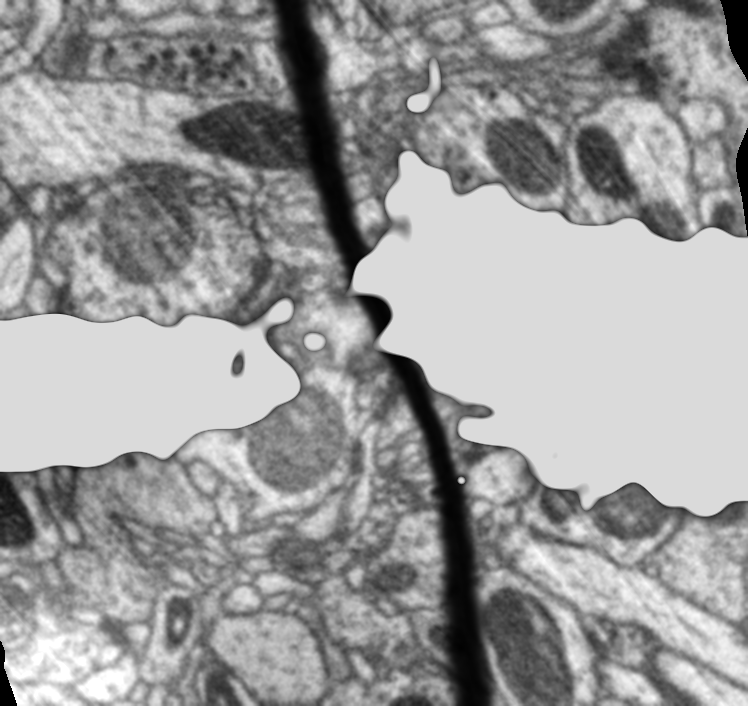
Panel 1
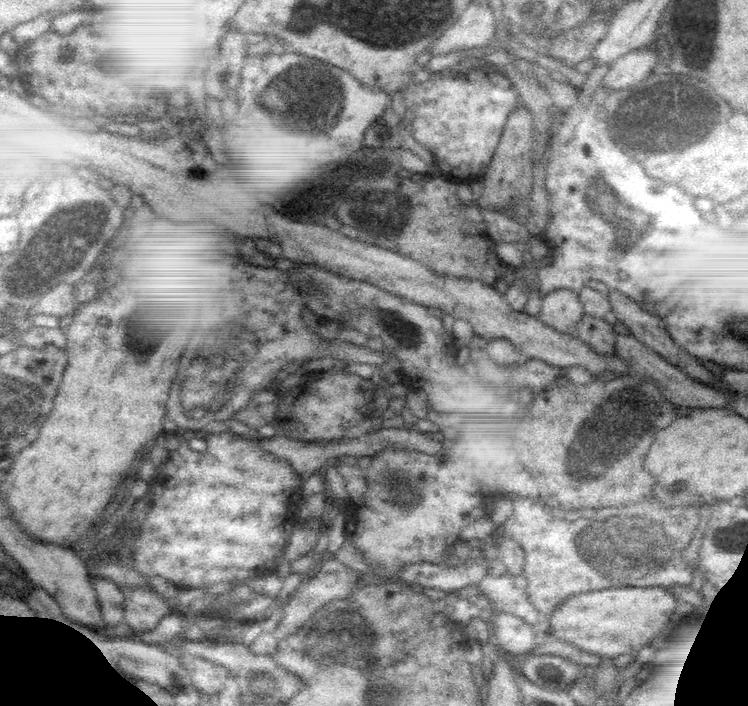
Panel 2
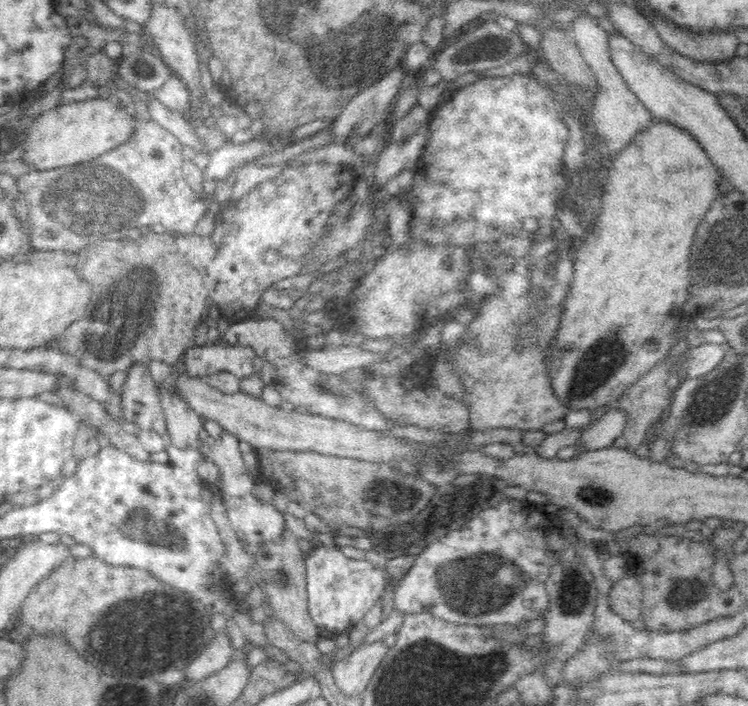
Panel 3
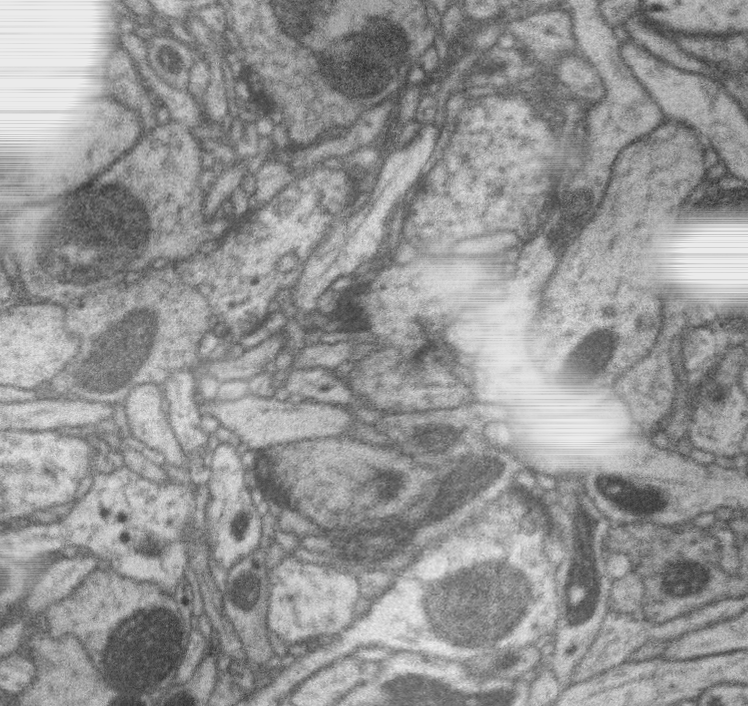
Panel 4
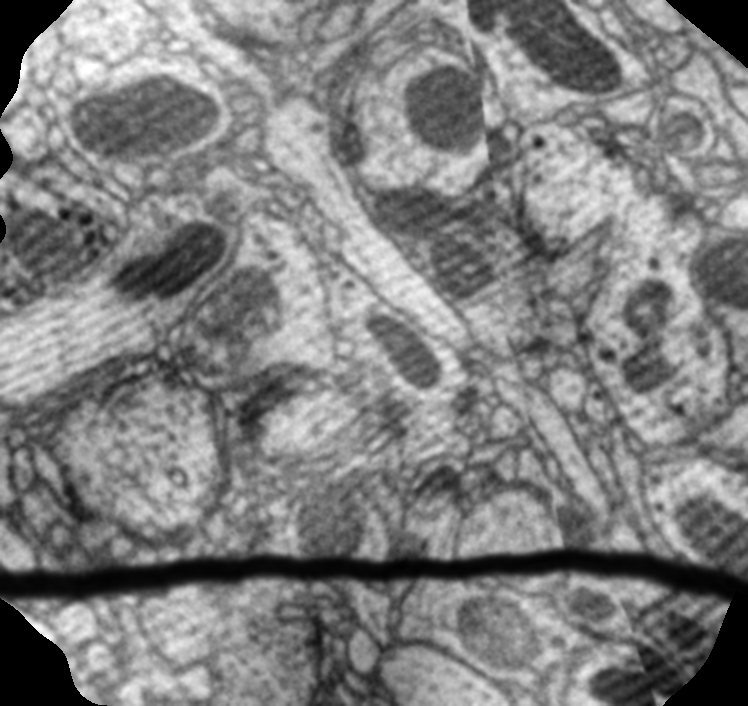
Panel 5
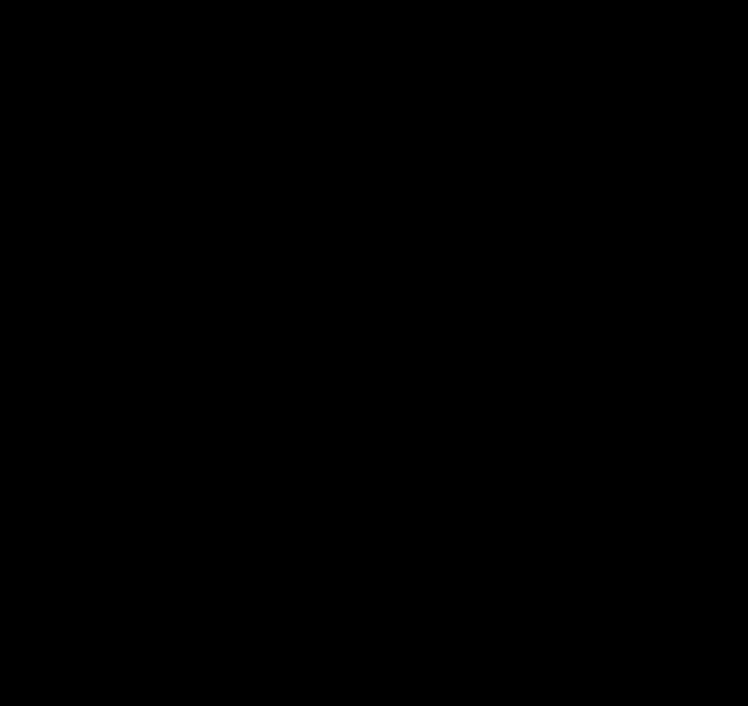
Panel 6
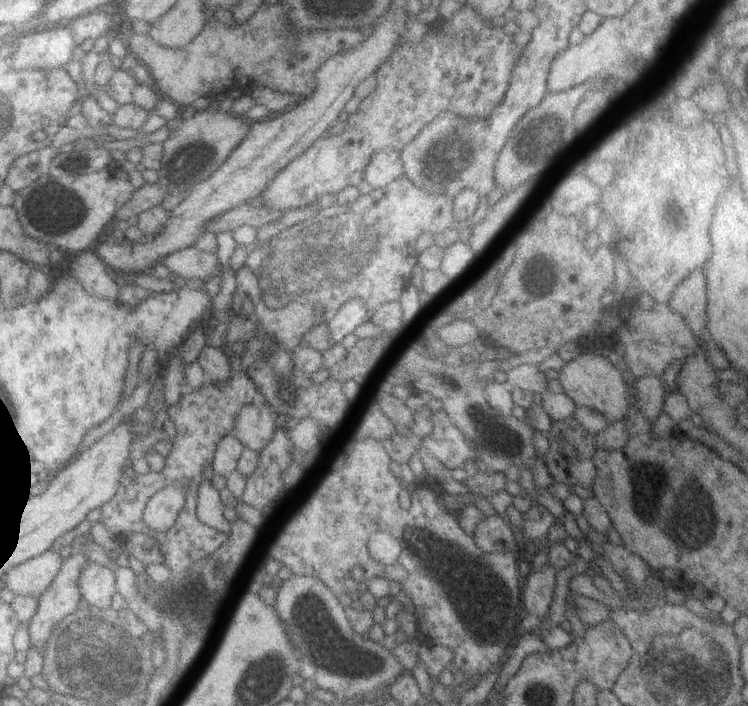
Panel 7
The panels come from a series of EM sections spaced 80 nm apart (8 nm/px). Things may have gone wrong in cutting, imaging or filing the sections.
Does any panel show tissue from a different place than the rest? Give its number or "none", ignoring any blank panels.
7

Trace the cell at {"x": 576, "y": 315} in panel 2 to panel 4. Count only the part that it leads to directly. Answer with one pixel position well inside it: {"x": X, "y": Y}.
{"x": 183, "y": 417}

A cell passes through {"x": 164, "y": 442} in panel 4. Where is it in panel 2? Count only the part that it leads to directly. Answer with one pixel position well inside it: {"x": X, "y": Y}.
{"x": 600, "y": 334}

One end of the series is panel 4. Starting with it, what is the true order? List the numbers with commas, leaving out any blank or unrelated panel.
4, 3, 2, 5, 1

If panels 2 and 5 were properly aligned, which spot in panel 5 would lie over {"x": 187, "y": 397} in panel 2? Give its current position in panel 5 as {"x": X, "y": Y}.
{"x": 190, "y": 337}

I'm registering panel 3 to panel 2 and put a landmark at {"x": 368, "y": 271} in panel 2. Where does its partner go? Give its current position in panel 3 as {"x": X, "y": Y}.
{"x": 386, "y": 442}

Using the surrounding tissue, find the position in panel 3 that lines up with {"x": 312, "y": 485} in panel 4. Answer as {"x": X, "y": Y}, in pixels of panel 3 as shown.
{"x": 333, "y": 494}

